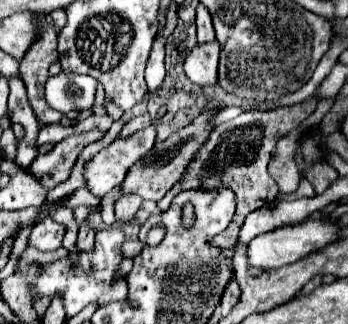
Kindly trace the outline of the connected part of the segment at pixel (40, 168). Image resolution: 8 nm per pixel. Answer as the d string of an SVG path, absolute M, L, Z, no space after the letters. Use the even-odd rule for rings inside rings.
M90 131L84 135L70 135L66 139L62 139L60 143L56 143L48 153L38 155L36 161L30 167L30 173L40 179L40 183L48 189L56 187L58 183L66 181L70 177L70 171L80 155L80 151L90 145L92 141L98 141L102 137L102 133Z

